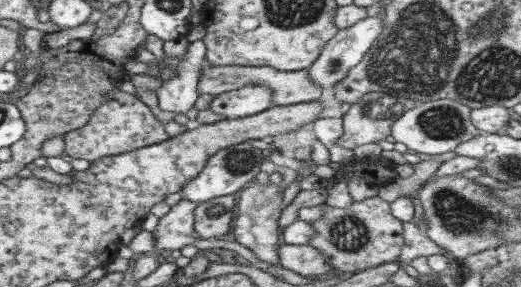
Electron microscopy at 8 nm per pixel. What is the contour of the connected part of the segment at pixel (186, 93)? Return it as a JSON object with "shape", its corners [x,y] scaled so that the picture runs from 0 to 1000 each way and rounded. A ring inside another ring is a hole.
{"shape":[[[384,136],[365,157],[353,199],[338,206],[338,258],[301,314],[303,369],[319,390],[361,397],[382,331],[386,244],[397,209],[397,157]]]}

